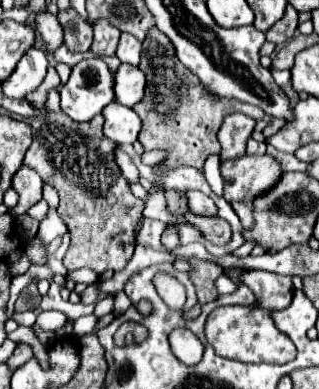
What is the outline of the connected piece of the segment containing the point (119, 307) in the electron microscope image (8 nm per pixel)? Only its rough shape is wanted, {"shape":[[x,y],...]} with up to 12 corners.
{"shape":[[124,291],[114,295],[113,314],[119,316],[131,306]]}

